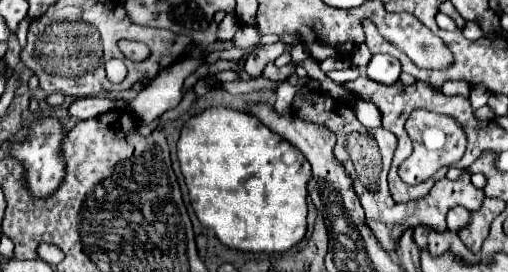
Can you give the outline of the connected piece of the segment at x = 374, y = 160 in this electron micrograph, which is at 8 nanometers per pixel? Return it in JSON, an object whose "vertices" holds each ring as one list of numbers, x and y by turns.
{"vertices":[[315,91,311,97,295,97,291,107,299,119,311,121,311,123,313,121,323,123,327,129,331,129,337,135,335,157,343,163,347,173,351,173,355,193,357,193,357,197,365,209,365,215,367,215,367,225,373,231,373,235,379,239,379,243,383,243,383,247,387,247,387,251,395,251,399,235,407,227,417,227,421,223,421,225,433,227,437,231,447,229,445,213,453,205,463,205,469,211,473,211,473,209,477,211,481,207,485,193,481,189,473,187,469,173,463,173,455,181,449,181,449,179,435,181,431,191,419,201,407,201,407,203,393,201,393,197,387,189,387,173,391,167,393,153,397,149,397,137,391,131,387,131,383,127,379,127,379,129,363,127,347,103,337,101,337,99,333,99,321,91]]}

